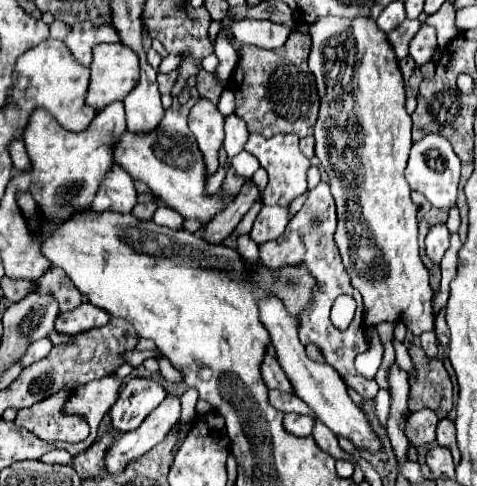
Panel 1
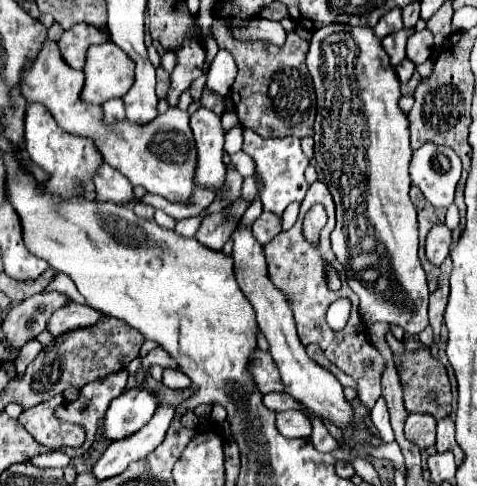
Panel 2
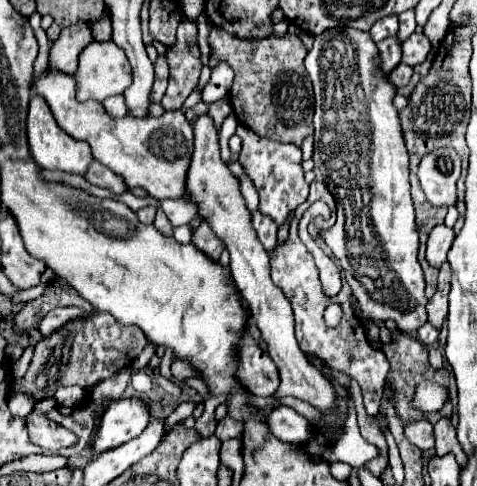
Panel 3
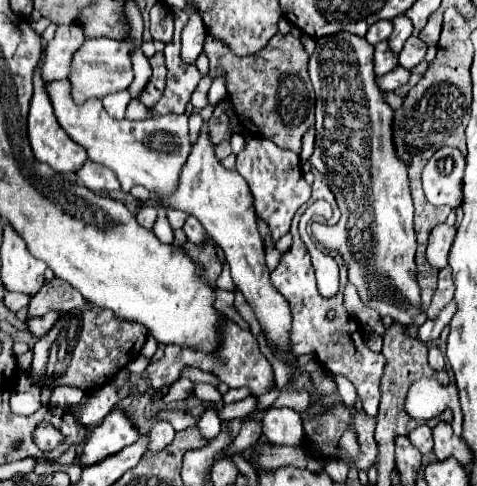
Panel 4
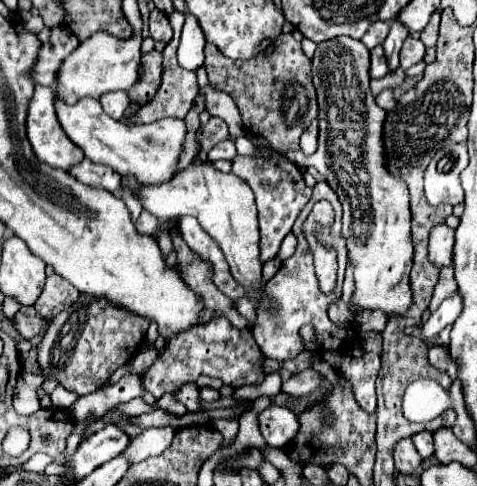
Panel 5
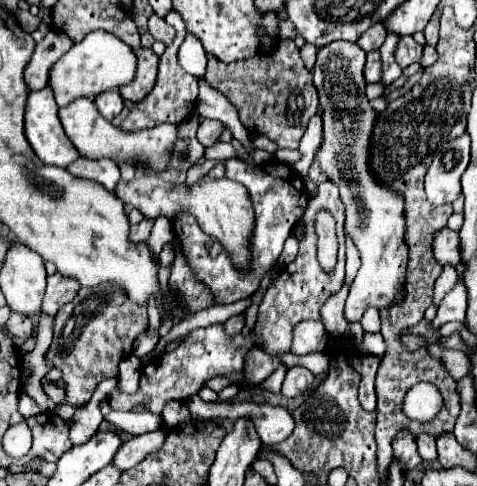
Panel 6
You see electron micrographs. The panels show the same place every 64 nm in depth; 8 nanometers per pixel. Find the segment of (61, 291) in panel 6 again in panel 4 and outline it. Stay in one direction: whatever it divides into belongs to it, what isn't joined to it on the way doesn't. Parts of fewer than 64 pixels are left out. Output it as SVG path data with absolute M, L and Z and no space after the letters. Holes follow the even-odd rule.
M52 278L30 300L26 318L28 320L30 318L40 318L48 310L64 310L64 312L68 312L68 310L82 308L84 304L86 304L86 300L80 296L80 292L76 288L72 288L68 282L64 282L60 278Z

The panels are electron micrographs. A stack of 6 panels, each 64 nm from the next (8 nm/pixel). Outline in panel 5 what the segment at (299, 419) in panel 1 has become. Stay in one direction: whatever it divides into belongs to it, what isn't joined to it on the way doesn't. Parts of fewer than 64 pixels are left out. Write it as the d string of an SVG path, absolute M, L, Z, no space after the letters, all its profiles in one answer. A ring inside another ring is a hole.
M276 404L266 408L258 416L258 422L266 444L276 448L284 448L292 444L292 440L296 438L296 432L300 430L300 422L296 414L290 408L280 408Z

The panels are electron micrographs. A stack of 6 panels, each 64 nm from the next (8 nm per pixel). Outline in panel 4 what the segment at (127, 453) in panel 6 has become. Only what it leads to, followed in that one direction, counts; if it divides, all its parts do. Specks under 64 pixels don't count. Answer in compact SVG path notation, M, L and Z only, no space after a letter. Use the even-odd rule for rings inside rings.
M158 422L152 426L150 430L150 452L160 452L162 448L166 448L172 440L174 440L174 428L170 422Z

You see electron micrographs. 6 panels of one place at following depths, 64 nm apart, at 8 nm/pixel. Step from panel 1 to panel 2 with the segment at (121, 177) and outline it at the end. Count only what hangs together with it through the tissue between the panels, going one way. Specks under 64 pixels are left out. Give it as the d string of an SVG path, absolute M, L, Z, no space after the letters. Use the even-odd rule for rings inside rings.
M110 164L98 168L94 184L96 184L96 202L114 202L120 206L132 206L134 192L130 180Z

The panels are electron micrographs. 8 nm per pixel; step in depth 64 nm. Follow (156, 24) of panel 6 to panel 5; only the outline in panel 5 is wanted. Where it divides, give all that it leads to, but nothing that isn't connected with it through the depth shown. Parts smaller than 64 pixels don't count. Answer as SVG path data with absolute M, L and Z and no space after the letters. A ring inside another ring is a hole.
M154 8L150 12L150 36L154 40L162 40L166 44L172 40L172 26L168 22L168 16L164 12L160 12L158 8Z

